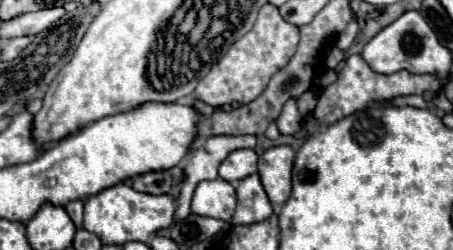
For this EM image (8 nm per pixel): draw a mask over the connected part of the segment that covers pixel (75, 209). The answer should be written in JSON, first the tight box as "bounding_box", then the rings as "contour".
{"bounding_box":[65,201,83,229],"contour":[[[71,201],[71,203],[67,203],[65,205],[65,211],[69,213],[69,217],[73,219],[73,223],[75,223],[75,227],[77,229],[81,229],[83,225],[83,201]]]}

